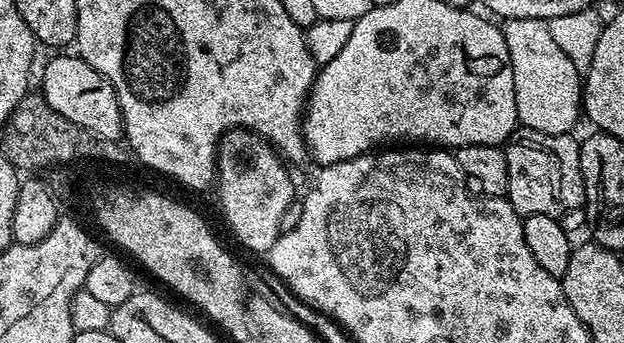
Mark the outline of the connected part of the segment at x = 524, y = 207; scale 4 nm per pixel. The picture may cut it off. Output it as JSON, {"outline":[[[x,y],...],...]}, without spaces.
{"outline":[[[518,128],[504,146],[507,159],[507,200],[511,207],[522,219],[531,215],[547,215],[560,219],[565,213],[580,210],[585,204],[585,180],[581,174],[579,151],[581,146],[576,136],[564,133],[563,135],[547,135],[534,129]]]}

